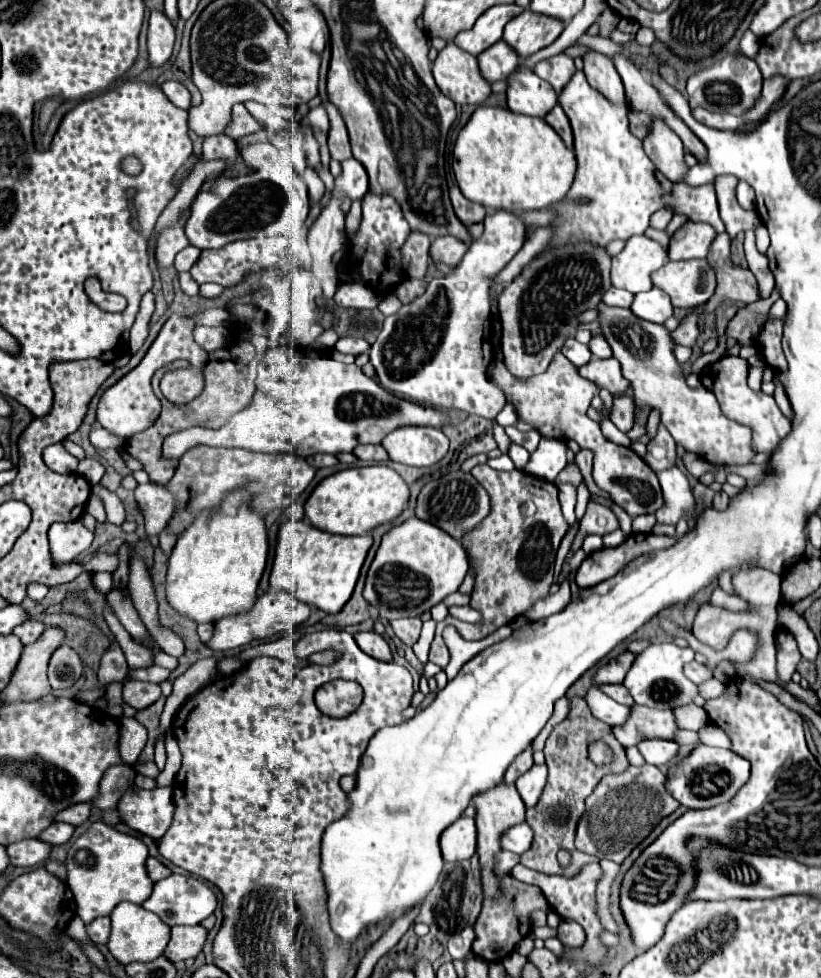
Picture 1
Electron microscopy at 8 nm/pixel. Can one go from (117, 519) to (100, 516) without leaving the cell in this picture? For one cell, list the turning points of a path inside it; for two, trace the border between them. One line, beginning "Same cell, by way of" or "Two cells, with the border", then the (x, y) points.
Two cells, with the border (91, 491), (95, 491), (103, 499), (104, 507), (107, 513), (107, 521)

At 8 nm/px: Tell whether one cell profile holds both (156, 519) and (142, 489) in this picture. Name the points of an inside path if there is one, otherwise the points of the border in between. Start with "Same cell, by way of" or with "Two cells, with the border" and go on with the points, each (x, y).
Same cell, by way of (152, 502)

